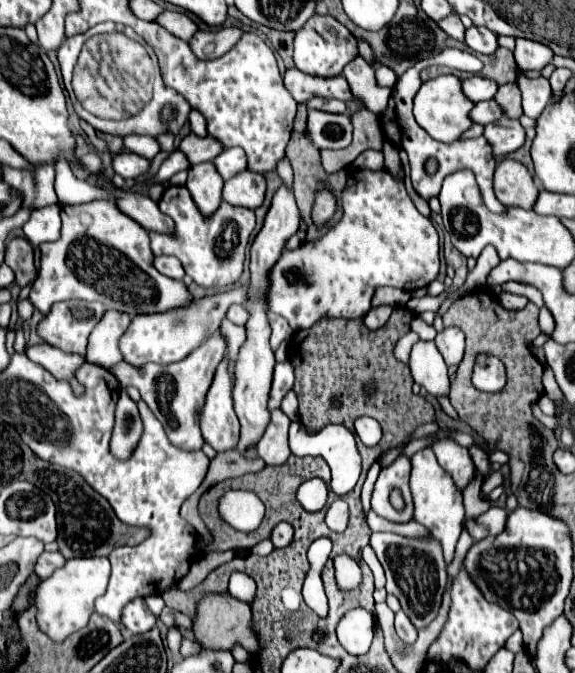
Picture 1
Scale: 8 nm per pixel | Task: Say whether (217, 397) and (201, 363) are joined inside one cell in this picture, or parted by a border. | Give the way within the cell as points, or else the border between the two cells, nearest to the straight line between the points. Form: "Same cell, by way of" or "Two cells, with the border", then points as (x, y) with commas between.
Two cells, with the border (206, 442), (201, 433), (200, 412), (205, 406), (207, 393), (211, 388), (215, 371), (219, 363), (226, 358)

